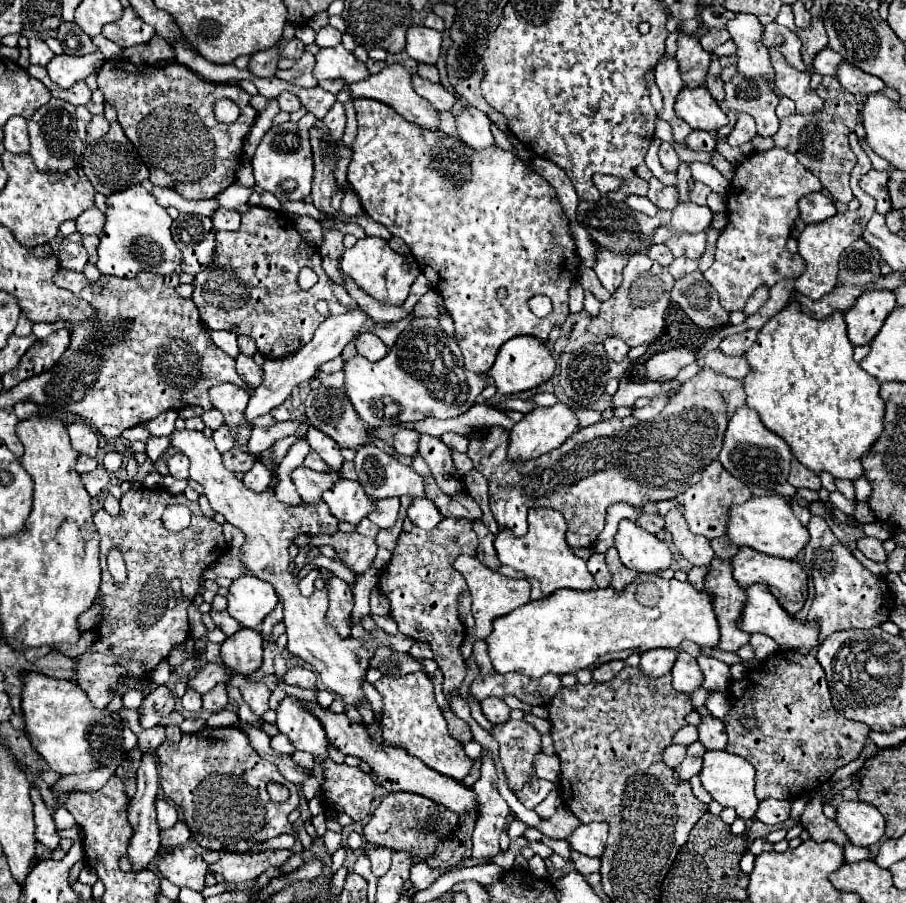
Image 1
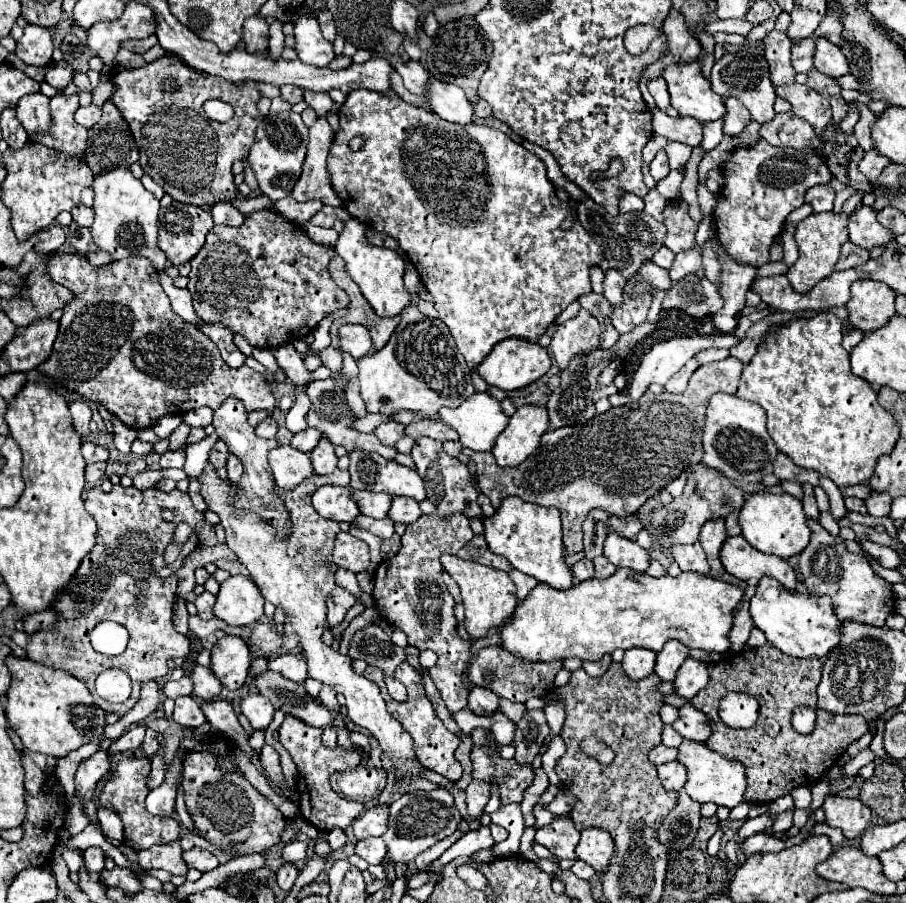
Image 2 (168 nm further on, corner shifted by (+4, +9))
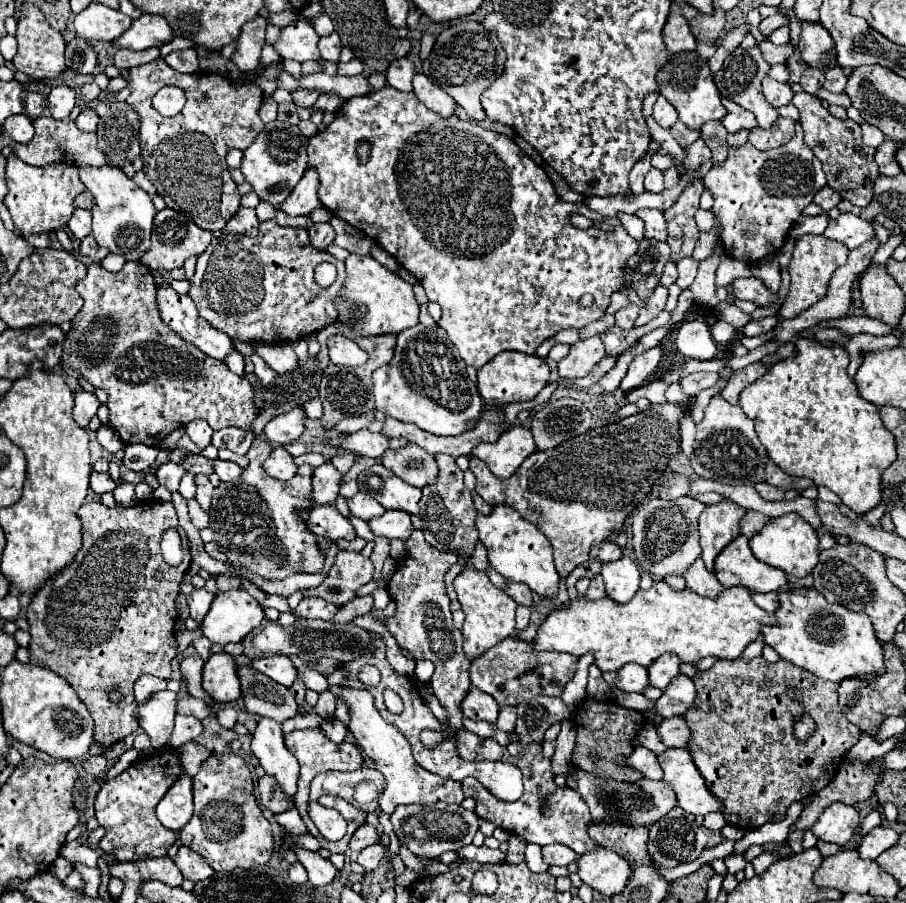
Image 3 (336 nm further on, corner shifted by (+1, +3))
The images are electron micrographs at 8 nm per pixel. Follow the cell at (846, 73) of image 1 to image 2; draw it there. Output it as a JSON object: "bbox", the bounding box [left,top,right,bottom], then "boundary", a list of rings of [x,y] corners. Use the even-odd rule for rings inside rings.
{"bbox":[815,37,851,77],"boundary":[[[823,37],[817,39],[817,51],[815,51],[815,69],[829,75],[829,77],[841,77],[851,73],[847,69],[847,59],[843,57],[841,49]]]}

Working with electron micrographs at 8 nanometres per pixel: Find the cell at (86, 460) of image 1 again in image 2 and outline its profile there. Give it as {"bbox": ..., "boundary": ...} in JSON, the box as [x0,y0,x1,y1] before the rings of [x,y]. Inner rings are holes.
{"bbox":[81,441,107,463],"boundary":[[[83,441],[81,445],[81,453],[83,453],[83,459],[85,463],[97,463],[97,461],[107,461],[107,449],[101,447],[101,445],[95,445],[91,441]]]}

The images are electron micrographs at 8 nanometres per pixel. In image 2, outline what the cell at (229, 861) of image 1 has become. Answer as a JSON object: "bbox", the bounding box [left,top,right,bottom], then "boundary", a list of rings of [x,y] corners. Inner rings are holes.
{"bbox":[183,847,219,873],"boundary":[[[195,847],[195,849],[191,849],[191,851],[185,851],[185,853],[183,853],[183,859],[185,859],[187,867],[195,867],[195,869],[199,869],[199,871],[203,871],[203,873],[219,867],[217,857],[215,857],[213,853],[209,853],[209,851],[199,849],[199,847]]]}

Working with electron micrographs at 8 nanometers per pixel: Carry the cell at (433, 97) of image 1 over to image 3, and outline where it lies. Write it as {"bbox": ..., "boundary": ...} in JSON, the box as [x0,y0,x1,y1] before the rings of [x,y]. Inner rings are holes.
{"bbox":[386,59,414,91],"boundary":[[[398,59],[392,61],[386,71],[386,83],[398,91],[412,91],[412,77],[414,77],[414,65],[410,59]]]}

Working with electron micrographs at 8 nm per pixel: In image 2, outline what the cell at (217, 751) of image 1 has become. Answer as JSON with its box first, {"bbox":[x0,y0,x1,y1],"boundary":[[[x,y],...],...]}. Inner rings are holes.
{"bbox":[183,751,285,855],"boundary":[[[187,751],[183,757],[183,789],[185,789],[185,805],[195,823],[195,827],[217,847],[233,853],[233,855],[249,855],[261,853],[271,845],[281,841],[281,833],[285,831],[285,817],[281,811],[259,793],[241,771],[231,771],[231,775],[223,773],[217,757],[211,751]]]}

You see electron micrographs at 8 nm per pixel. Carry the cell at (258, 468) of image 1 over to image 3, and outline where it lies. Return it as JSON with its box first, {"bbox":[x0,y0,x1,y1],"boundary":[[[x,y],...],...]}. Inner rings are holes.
{"bbox":[214,459,242,481],"boundary":[[[214,459],[214,473],[220,477],[220,481],[234,481],[240,477],[242,469],[232,463],[232,461],[222,461],[222,459]]]}

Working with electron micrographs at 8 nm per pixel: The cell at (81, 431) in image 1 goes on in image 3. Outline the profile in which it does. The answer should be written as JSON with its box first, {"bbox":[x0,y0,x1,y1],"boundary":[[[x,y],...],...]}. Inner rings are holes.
{"bbox":[74,389,100,427],"boundary":[[[84,389],[74,393],[74,421],[80,427],[88,427],[88,421],[96,415],[100,407],[100,401],[94,393],[88,393]]]}

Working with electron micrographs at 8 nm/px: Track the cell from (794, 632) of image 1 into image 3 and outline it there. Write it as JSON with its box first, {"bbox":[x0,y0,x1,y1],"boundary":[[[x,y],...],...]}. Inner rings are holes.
{"bbox":[762,589,884,683],"boundary":[[[796,589],[780,593],[780,605],[774,615],[780,627],[762,627],[762,635],[782,659],[832,683],[842,683],[852,677],[872,681],[884,673],[882,643],[864,613],[828,603],[824,595],[814,589]]]}

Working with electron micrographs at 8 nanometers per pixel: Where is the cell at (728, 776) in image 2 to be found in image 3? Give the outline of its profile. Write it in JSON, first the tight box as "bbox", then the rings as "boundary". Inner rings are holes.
{"bbox":[658,749,722,815],"boundary":[[[666,749],[658,755],[658,763],[664,771],[662,781],[674,791],[678,807],[692,815],[720,811],[722,803],[718,803],[718,799],[714,799],[714,795],[706,789],[704,779],[686,749]]]}

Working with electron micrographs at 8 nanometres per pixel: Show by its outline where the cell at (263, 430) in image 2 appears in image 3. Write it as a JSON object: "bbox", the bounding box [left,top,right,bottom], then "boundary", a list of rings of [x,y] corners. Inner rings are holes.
{"bbox":[264,409,306,445],"boundary":[[[294,409],[294,411],[288,411],[284,415],[274,417],[264,427],[264,435],[266,435],[270,445],[286,445],[286,443],[296,441],[302,435],[304,423],[306,423],[304,409]]]}

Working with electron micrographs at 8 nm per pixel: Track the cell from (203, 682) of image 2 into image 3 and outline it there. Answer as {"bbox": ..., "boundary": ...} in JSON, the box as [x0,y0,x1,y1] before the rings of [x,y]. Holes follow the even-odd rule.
{"bbox":[180,655,212,705],"boundary":[[[190,655],[180,661],[180,673],[188,683],[188,693],[212,705],[212,701],[208,701],[206,691],[202,689],[202,667],[204,667],[204,659],[200,655]]]}

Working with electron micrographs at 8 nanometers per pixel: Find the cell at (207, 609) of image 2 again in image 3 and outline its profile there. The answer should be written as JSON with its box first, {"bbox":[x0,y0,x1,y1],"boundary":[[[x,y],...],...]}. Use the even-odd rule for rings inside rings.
{"bbox":[186,589,214,623],"boundary":[[[194,589],[186,597],[186,603],[188,603],[188,609],[190,609],[190,617],[196,623],[202,623],[202,617],[208,613],[208,609],[212,605],[212,599],[214,599],[214,593],[208,593],[206,589]]]}

